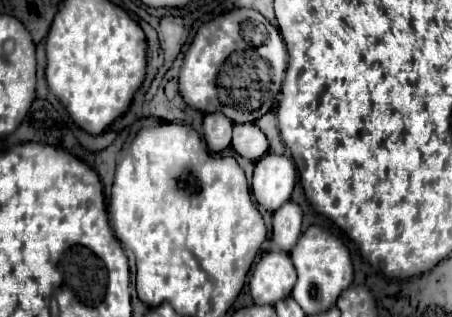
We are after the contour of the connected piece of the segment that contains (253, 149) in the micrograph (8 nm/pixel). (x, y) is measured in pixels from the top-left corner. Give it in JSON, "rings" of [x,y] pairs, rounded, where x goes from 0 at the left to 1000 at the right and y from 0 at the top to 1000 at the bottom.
{"rings":[[[520,391],[511,461],[520,467],[524,486],[560,511],[569,511],[595,473],[591,429],[577,416],[569,391]]]}

